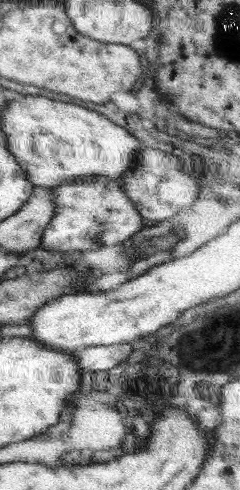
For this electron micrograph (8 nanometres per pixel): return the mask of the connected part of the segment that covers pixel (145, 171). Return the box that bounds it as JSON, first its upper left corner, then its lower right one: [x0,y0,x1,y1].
[119,147,201,224]

